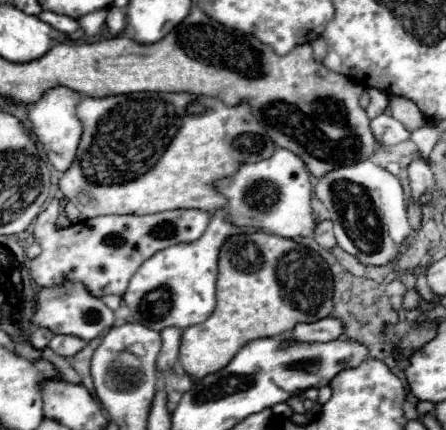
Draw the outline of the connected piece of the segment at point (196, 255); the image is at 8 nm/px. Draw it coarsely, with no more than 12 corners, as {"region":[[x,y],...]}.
{"region":[[223,210],[199,240],[165,248],[123,296],[157,332],[215,310]]}

